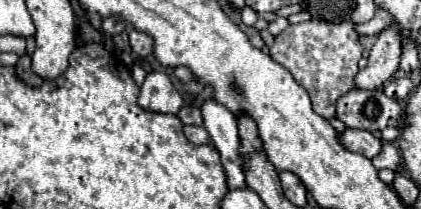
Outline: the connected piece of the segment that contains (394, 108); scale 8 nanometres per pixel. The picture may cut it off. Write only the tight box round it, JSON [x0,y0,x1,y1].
[336,89,402,133]

